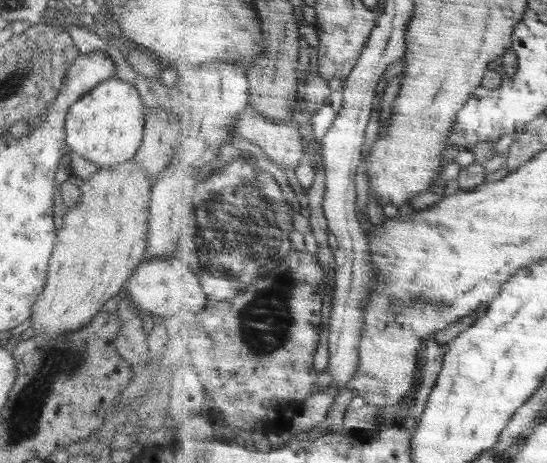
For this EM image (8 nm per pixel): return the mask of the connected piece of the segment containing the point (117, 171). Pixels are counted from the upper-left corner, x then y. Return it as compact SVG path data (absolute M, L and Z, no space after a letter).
M135 157L112 167L100 167L90 179L78 181L81 195L76 206L69 207L63 216L60 230L57 230L57 242L48 263L47 277L41 295L37 296L29 316L28 324L34 328L36 335L57 335L84 328L102 311L102 306L109 298L121 294L122 288L132 276L139 263L146 260L147 236L151 218L151 178L135 160Z

